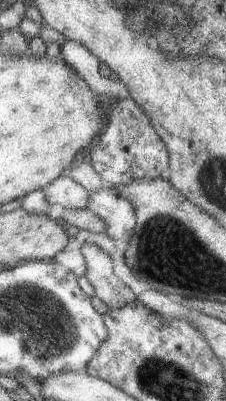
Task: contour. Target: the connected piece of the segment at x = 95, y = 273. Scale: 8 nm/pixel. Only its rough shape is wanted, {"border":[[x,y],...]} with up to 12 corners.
{"border":[[95,244],[81,248],[85,276],[110,310],[137,295],[114,273],[111,255]]}

